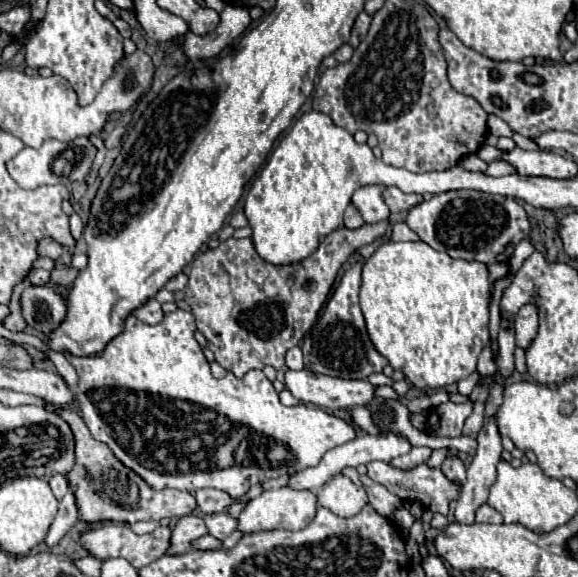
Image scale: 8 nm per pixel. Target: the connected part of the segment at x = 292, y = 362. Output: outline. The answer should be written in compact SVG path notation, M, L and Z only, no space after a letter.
M293 347L287 351L287 367L289 369L303 369L304 357L301 355L301 349L299 347Z

